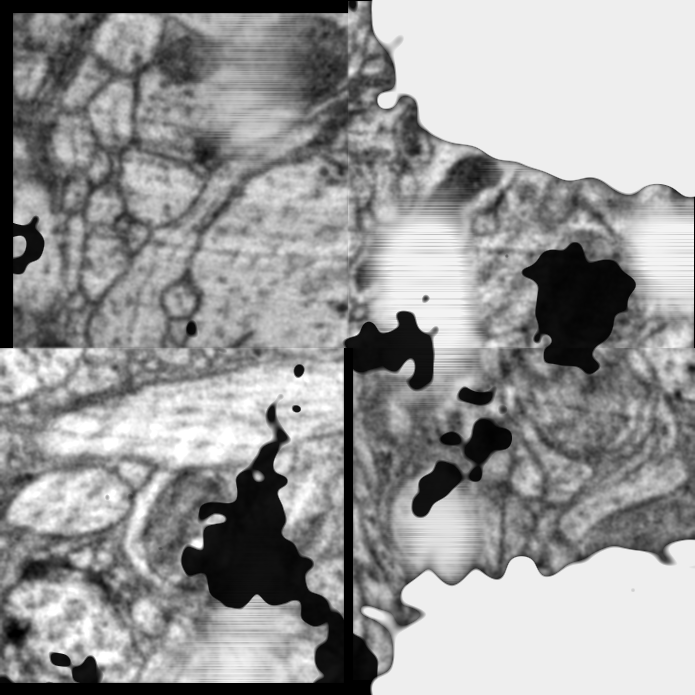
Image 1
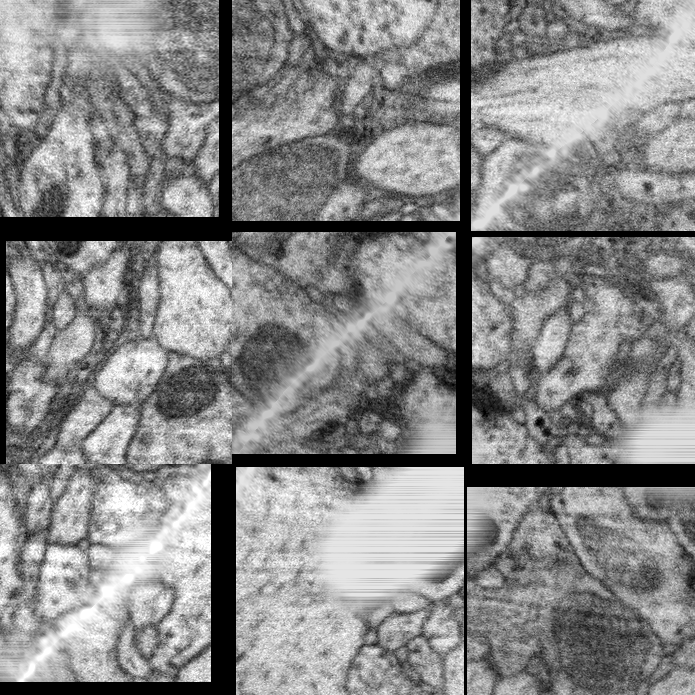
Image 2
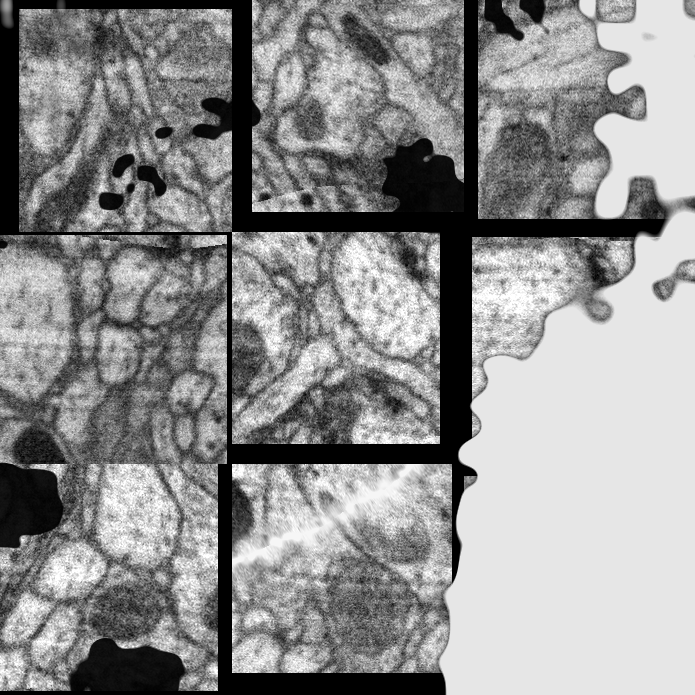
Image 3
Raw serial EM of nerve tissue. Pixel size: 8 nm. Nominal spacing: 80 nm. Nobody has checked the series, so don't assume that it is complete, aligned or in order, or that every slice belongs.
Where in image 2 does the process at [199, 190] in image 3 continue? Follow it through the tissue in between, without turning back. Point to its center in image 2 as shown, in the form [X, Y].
[183, 142]

